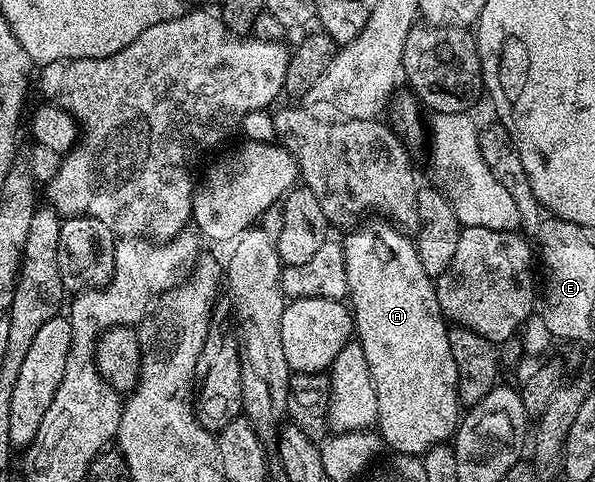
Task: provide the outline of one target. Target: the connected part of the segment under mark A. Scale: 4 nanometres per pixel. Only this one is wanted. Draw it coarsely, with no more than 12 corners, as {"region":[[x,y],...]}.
{"region":[[386,220],[342,242],[377,433],[394,454],[460,421],[448,323]]}

